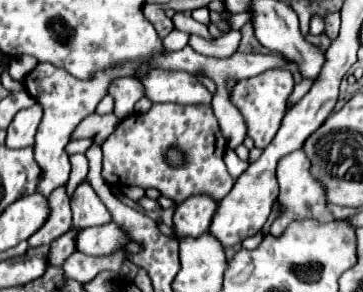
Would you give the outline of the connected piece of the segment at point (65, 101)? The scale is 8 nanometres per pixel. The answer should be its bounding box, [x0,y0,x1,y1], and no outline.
[23,61,137,195]

